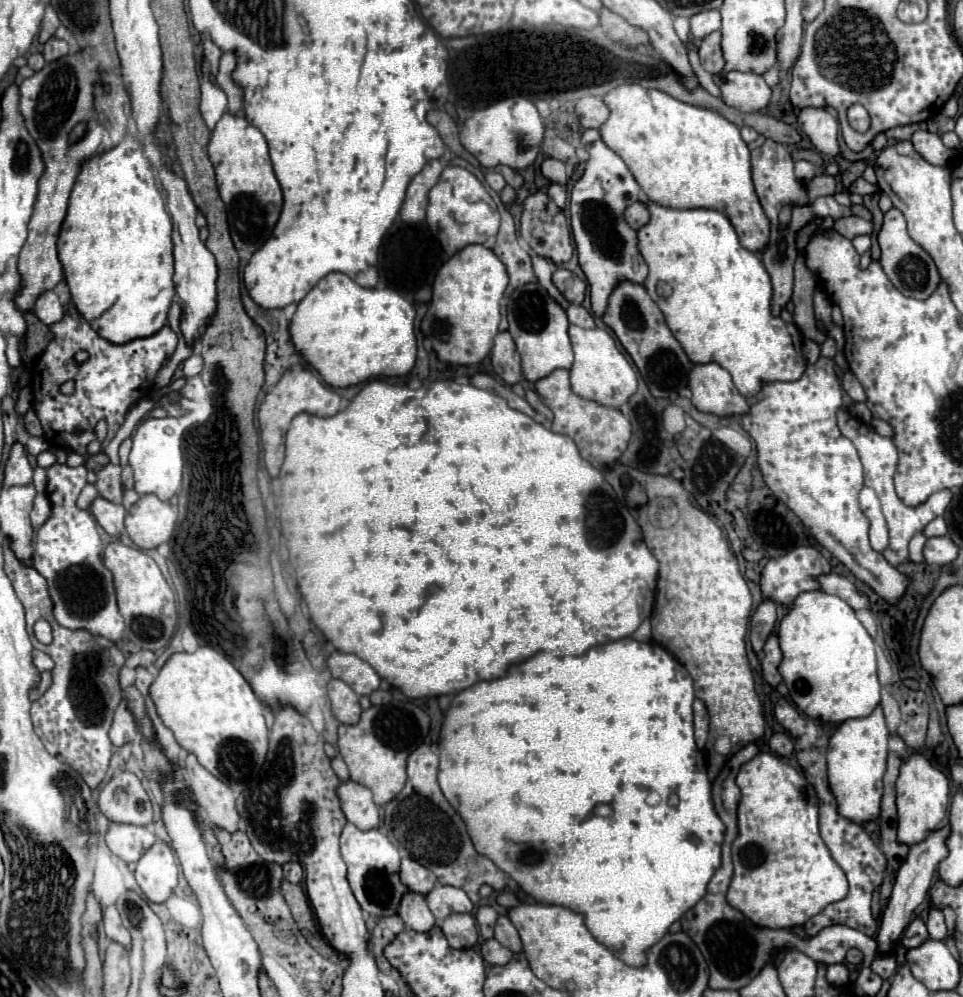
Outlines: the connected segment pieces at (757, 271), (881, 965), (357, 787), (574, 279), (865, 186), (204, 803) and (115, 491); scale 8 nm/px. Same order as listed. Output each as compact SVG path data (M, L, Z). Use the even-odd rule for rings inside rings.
M648 204L648 210L650 210L650 222L644 228L640 228L640 252L642 252L642 256L648 264L648 270L650 270L650 274L644 282L644 288L652 296L652 300L658 304L658 308L662 310L668 328L672 330L676 340L680 340L688 358L694 364L706 364L706 362L712 362L712 360L716 364L720 364L724 370L728 370L732 374L732 380L734 380L734 384L736 384L736 388L742 396L758 394L762 384L766 384L766 382L798 380L806 370L806 362L802 366L802 334L798 332L796 324L784 322L780 316L772 316L772 282L770 282L770 276L768 276L764 264L760 262L760 258L754 252L740 246L738 236L734 232L730 220L716 210L676 210L676 208L664 208L664 206L658 206L658 204Z
M894 956L876 958L876 960L872 962L872 970L874 970L876 974L880 974L884 980L888 980L888 978L894 974L894 970L896 970L896 958L894 958Z
M344 782L338 788L342 810L348 822L356 824L360 830L378 828L378 806L372 800L372 792L356 782Z
M558 268L554 274L552 274L552 282L554 286L564 294L564 298L572 304L582 304L584 300L584 292L586 292L586 284L570 270L564 270L564 268Z
M858 178L858 180L854 180L852 182L852 186L850 186L850 192L852 194L860 194L860 196L866 196L866 194L872 194L872 192L876 192L878 188L876 188L876 184L870 184L870 182L866 182L864 178Z
M188 754L184 760L184 778L194 794L196 804L206 810L208 820L220 830L236 832L240 816L234 804L234 792L204 766L200 766L194 754Z
M106 464L100 472L96 472L96 488L100 492L102 498L114 502L114 504L120 504L122 502L122 482L120 482L120 472L122 468L120 466L114 466L114 464Z

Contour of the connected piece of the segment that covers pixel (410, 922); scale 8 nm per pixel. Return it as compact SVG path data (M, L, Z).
M408 892L398 910L404 924L416 932L428 932L434 926L434 916L426 904L426 898L416 892Z

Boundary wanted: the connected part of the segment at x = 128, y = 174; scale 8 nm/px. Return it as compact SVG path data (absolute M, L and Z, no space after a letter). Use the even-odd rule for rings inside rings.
M126 136L120 146L86 160L72 188L68 214L58 234L58 258L76 310L86 312L88 324L92 324L104 340L112 340L112 344L152 336L166 326L168 308L176 296L172 218L166 202L168 194L162 184L156 184L154 168L140 152L140 142L134 136Z

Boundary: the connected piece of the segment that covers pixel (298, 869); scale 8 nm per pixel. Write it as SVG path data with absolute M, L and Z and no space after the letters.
M286 862L284 866L284 878L288 880L288 882L302 882L302 876L304 876L304 872L302 872L302 866L298 864L298 862Z

